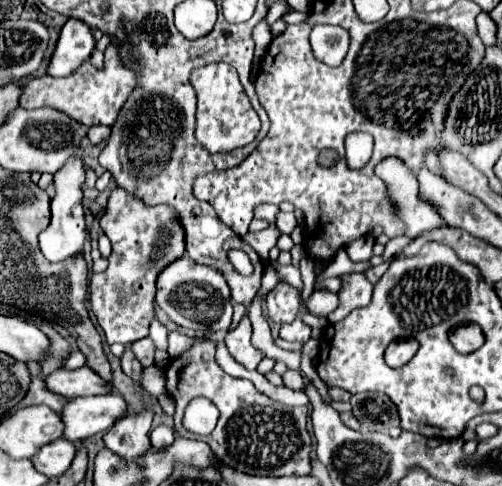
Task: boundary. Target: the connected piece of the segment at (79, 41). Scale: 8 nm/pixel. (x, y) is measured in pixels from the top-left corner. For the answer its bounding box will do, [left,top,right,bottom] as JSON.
[47,18,95,76]

